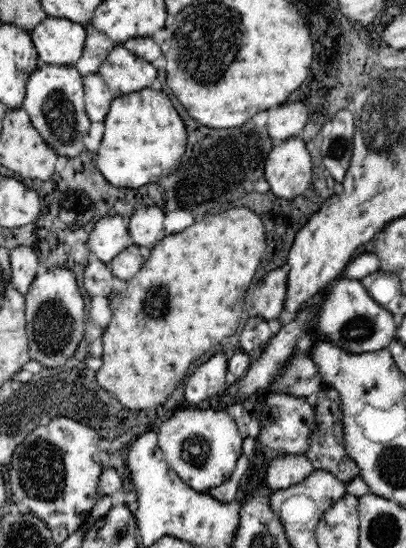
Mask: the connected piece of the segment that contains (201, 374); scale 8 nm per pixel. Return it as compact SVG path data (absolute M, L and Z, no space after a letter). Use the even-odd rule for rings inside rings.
M217 352L209 361L194 369L195 373L185 383L184 399L186 405L201 403L205 399L214 399L228 385L226 382L227 357Z

